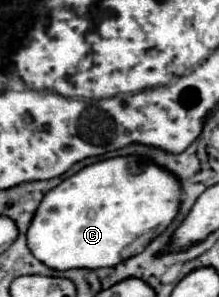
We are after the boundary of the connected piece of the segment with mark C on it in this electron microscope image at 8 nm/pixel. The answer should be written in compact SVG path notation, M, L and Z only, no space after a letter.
M114 156L94 162L52 188L28 230L32 254L54 270L94 270L136 256L160 236L180 210L180 180L154 162L136 166L134 160L134 156Z

